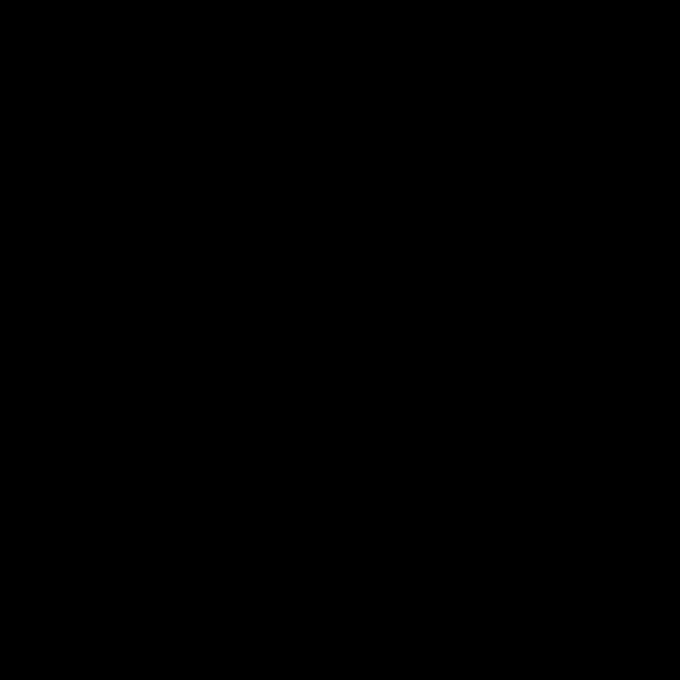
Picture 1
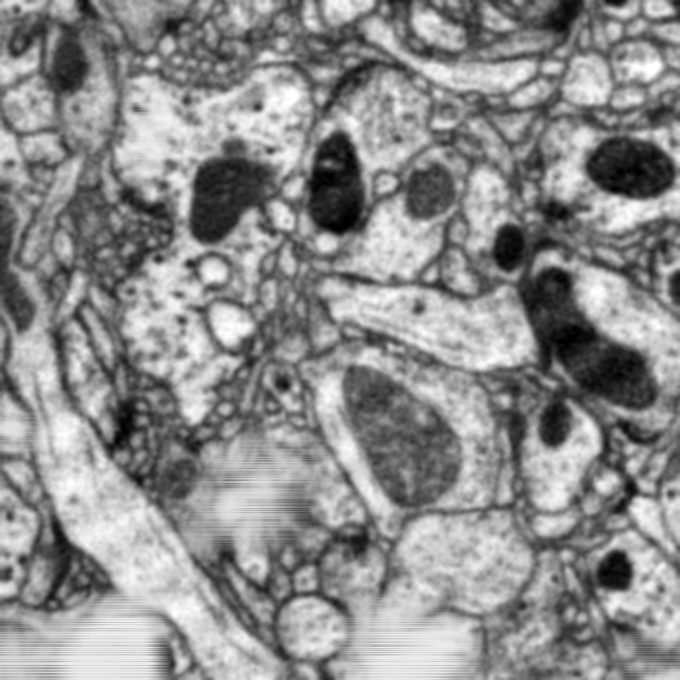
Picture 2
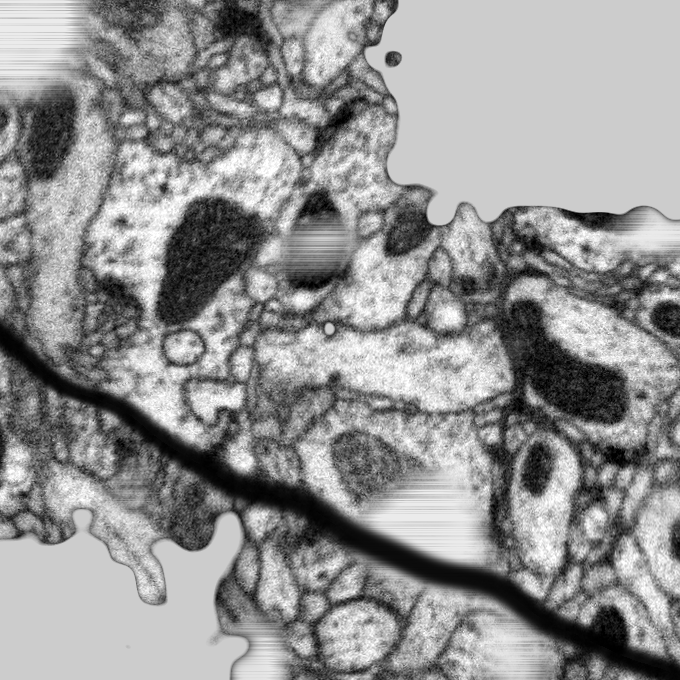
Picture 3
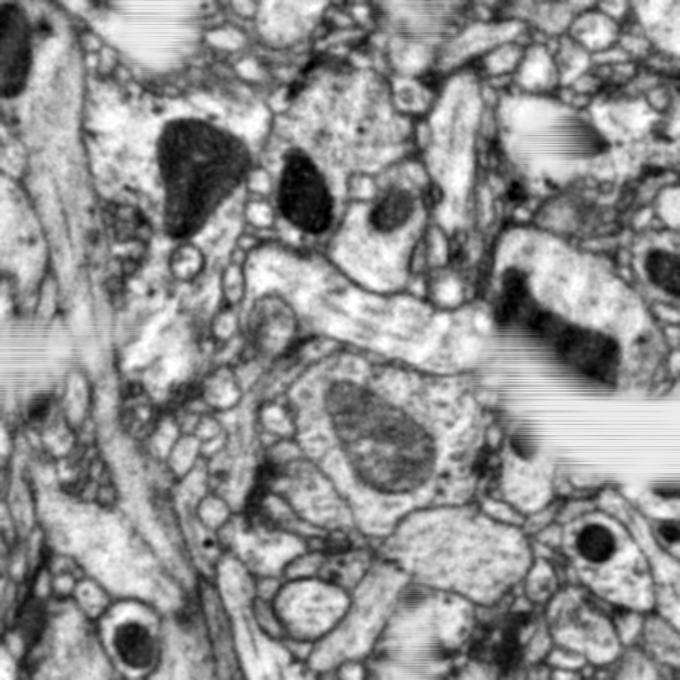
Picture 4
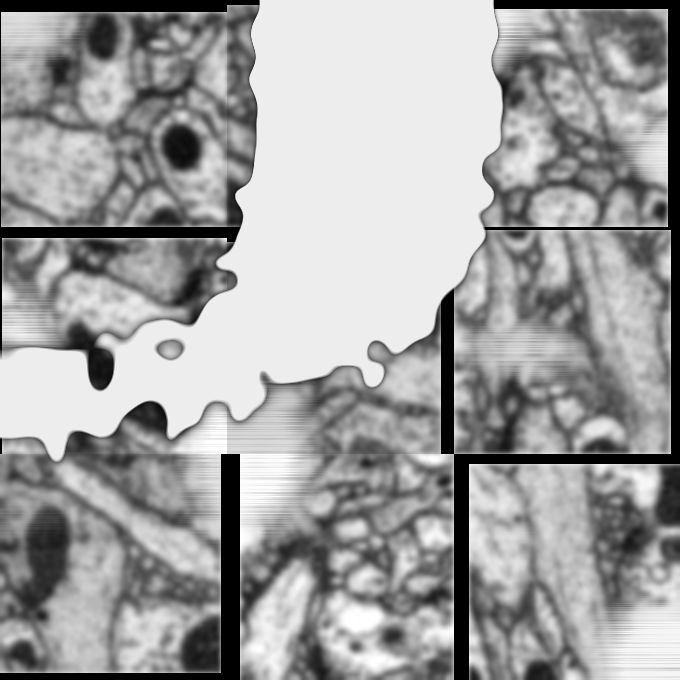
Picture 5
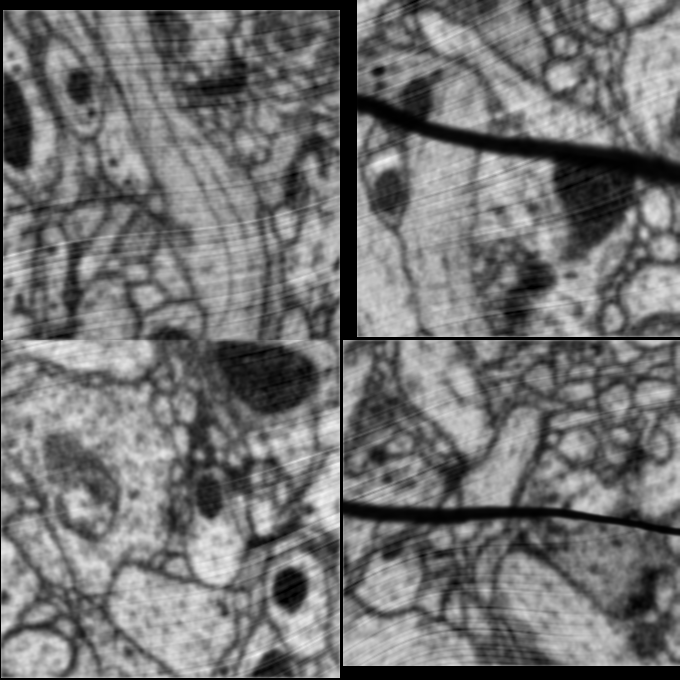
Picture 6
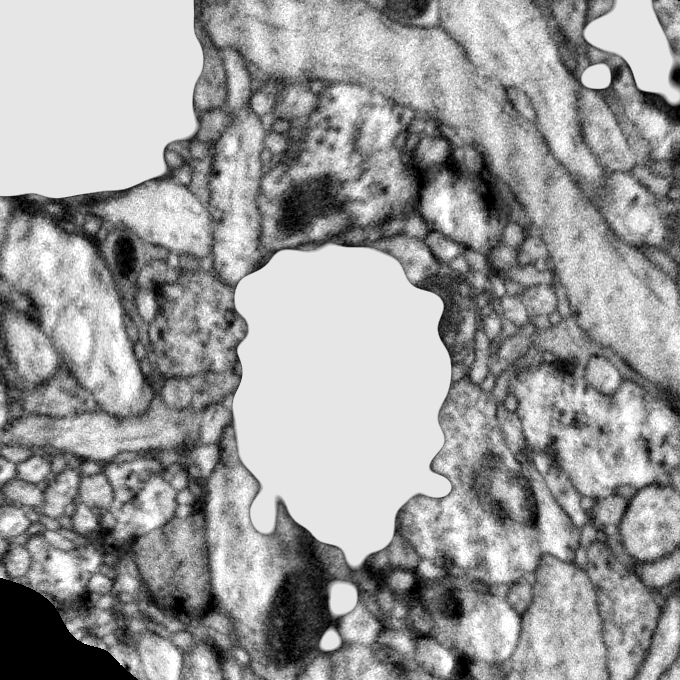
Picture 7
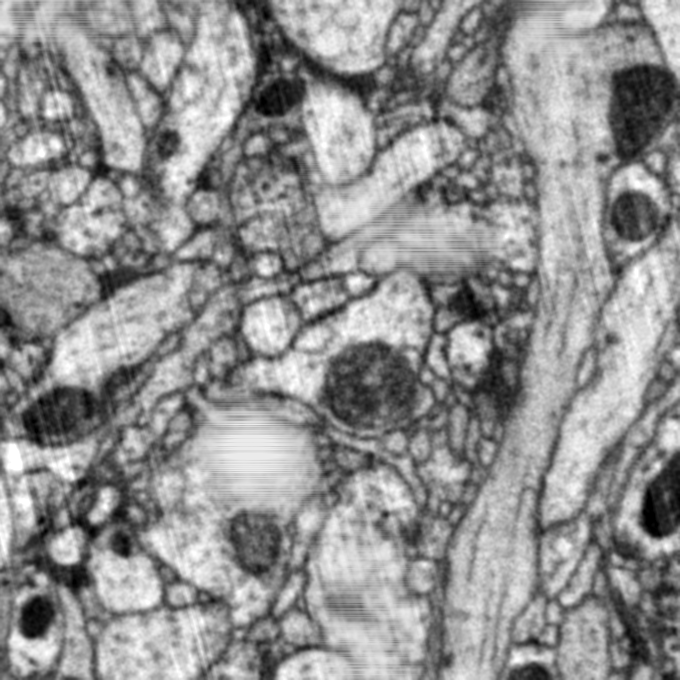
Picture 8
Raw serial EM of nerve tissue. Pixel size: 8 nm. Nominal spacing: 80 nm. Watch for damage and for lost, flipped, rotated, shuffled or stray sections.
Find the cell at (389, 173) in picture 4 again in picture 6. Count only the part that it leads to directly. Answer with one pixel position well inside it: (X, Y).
(392, 579)

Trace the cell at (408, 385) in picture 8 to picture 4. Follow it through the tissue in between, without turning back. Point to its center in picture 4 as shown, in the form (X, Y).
(287, 295)

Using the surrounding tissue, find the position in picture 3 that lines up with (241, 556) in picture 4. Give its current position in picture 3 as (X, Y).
(291, 578)

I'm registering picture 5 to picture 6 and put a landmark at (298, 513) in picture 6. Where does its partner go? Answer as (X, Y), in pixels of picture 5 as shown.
(195, 72)

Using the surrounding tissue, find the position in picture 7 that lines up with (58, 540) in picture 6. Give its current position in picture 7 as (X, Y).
(545, 484)

